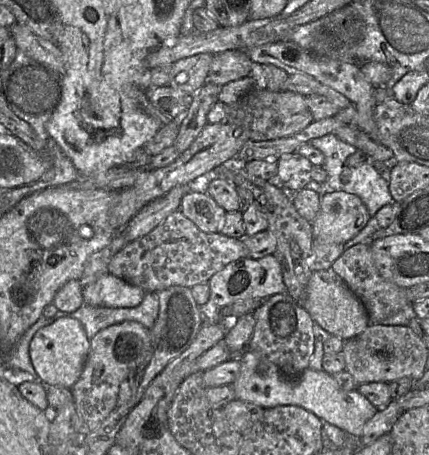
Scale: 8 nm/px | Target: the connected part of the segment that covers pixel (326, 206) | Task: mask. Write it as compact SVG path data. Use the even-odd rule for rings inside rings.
M334 191L320 196L320 209L311 222L313 239L345 244L368 223L371 216L362 200L350 193Z

